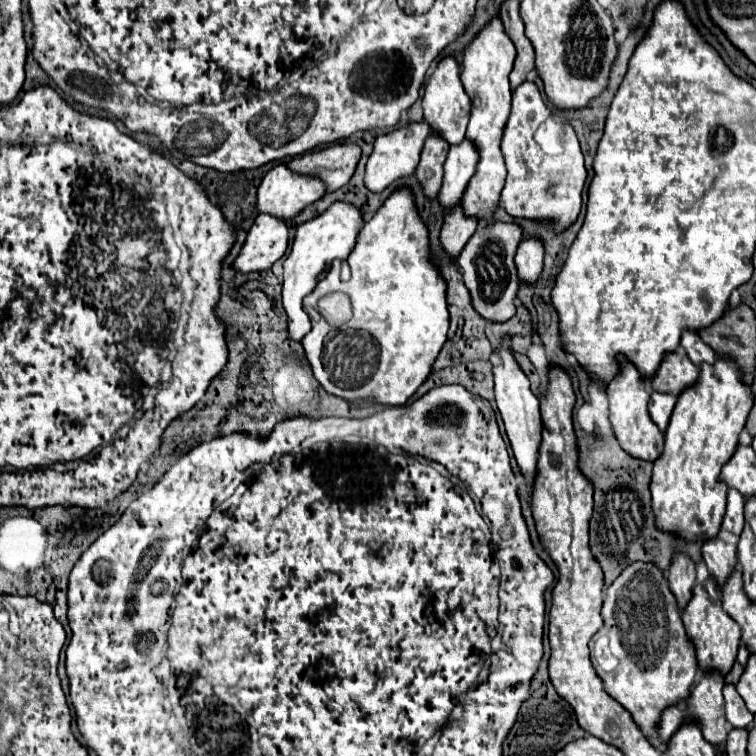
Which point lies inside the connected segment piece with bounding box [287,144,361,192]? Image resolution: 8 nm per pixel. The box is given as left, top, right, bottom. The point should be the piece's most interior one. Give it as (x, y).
(335, 165)

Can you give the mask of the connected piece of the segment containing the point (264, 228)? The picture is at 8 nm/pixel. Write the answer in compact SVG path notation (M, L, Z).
M259 214L247 232L247 240L233 260L233 270L241 274L269 270L287 248L287 224L271 214Z

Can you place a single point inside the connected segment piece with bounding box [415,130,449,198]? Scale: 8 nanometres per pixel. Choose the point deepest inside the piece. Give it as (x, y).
(430, 170)

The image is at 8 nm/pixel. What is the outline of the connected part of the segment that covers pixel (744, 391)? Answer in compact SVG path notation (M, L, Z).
M717 356L715 364L701 364L697 382L677 398L665 430L663 454L653 466L653 512L661 530L681 534L685 540L711 540L717 536L729 490L719 478L721 468L733 456L751 408L751 384L743 380L743 370L731 356Z

